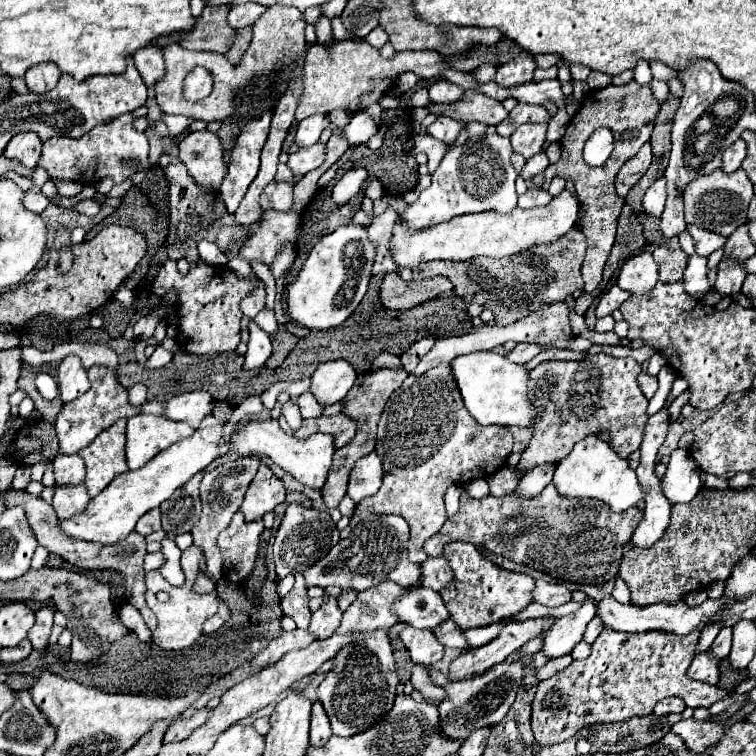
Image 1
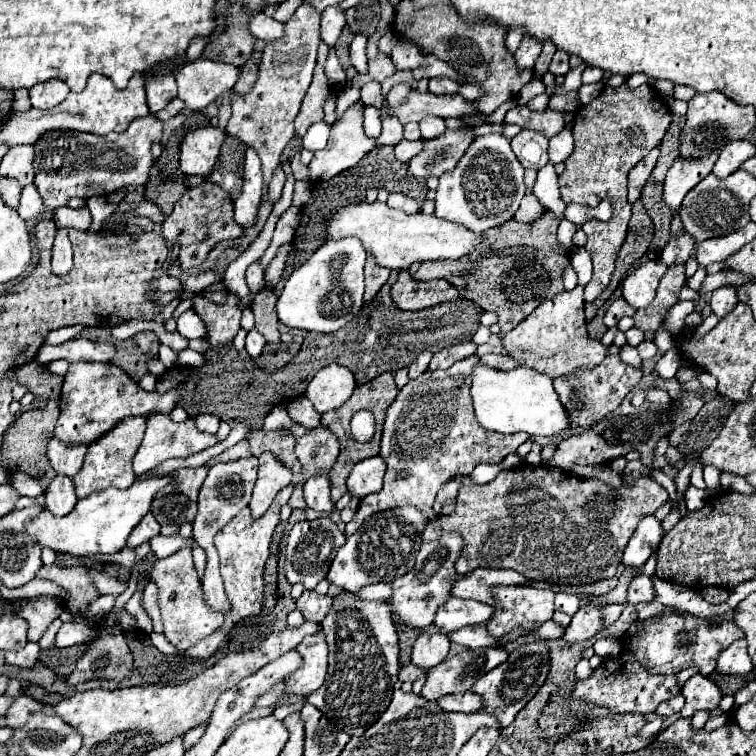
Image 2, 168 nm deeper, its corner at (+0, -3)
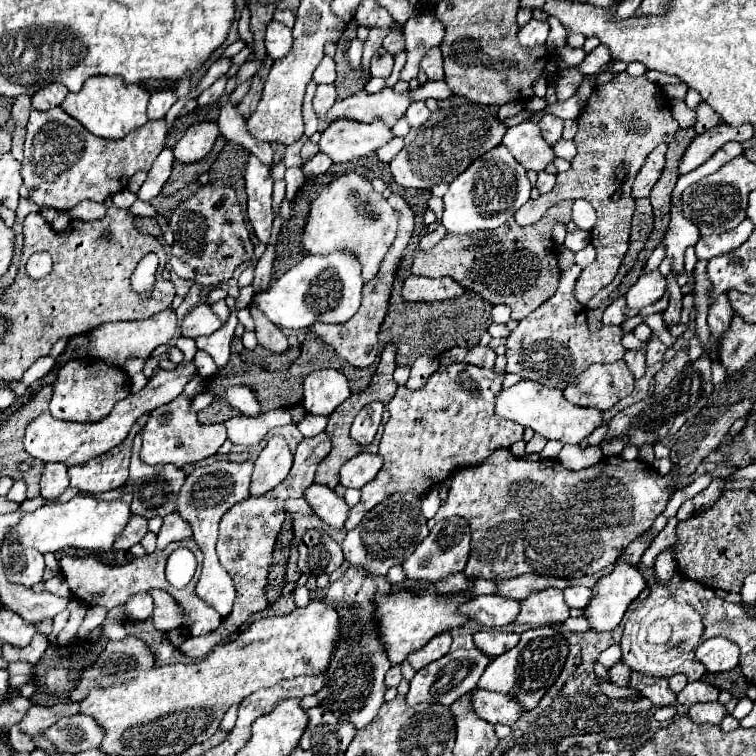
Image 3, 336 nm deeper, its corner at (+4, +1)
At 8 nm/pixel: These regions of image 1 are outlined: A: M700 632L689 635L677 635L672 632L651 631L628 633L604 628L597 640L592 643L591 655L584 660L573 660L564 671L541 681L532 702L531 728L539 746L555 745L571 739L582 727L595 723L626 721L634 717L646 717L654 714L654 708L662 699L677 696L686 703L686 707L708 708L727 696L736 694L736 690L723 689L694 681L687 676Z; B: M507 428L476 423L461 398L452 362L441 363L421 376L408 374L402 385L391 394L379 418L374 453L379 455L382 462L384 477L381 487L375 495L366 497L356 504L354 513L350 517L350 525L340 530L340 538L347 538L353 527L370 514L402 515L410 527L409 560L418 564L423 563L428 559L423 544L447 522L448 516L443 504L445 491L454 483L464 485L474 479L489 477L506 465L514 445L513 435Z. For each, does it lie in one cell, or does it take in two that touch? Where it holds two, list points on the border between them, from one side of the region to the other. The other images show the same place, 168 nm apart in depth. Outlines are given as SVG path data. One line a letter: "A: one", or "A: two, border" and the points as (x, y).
A: one
B: one

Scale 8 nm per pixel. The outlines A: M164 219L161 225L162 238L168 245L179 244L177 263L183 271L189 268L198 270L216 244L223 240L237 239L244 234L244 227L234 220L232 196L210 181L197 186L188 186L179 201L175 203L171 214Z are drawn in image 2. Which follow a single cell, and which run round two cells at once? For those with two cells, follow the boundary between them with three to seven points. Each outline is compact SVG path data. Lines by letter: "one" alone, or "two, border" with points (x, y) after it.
A: one

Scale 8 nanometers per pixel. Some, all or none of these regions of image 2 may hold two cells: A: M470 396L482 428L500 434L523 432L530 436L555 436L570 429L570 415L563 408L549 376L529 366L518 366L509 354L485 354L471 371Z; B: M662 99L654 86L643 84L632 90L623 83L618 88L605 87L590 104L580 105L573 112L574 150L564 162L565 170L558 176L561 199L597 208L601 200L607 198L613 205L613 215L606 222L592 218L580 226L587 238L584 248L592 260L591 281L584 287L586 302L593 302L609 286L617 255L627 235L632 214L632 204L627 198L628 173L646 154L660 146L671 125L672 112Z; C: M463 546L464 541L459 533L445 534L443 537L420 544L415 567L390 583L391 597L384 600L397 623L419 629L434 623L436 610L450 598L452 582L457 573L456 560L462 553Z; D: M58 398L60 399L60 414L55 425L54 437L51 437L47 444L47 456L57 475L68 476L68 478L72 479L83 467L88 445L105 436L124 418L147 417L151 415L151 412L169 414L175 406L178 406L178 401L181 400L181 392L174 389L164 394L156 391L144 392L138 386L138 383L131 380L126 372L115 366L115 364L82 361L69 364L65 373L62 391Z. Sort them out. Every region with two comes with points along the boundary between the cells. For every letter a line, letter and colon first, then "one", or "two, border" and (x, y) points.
A: two, border (479, 358), (491, 368), (510, 369), (518, 366)
B: one
C: one
D: two, border (53, 437), (57, 437), (67, 445), (87, 445)

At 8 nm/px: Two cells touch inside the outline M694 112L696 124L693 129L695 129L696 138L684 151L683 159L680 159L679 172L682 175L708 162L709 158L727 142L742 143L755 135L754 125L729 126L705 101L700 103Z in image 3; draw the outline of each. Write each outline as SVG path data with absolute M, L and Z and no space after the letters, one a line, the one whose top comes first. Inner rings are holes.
M705 101L700 103L694 112L696 113L696 124L693 129L695 129L696 135L707 133L708 130L716 129L723 123L720 115L714 112Z
M724 122L716 129L696 135L696 138L691 141L691 145L684 151L683 159L680 159L680 174L687 174L687 172L696 170L698 166L708 162L709 158L727 142L737 141L742 143L754 135L754 125L743 124L732 127Z

